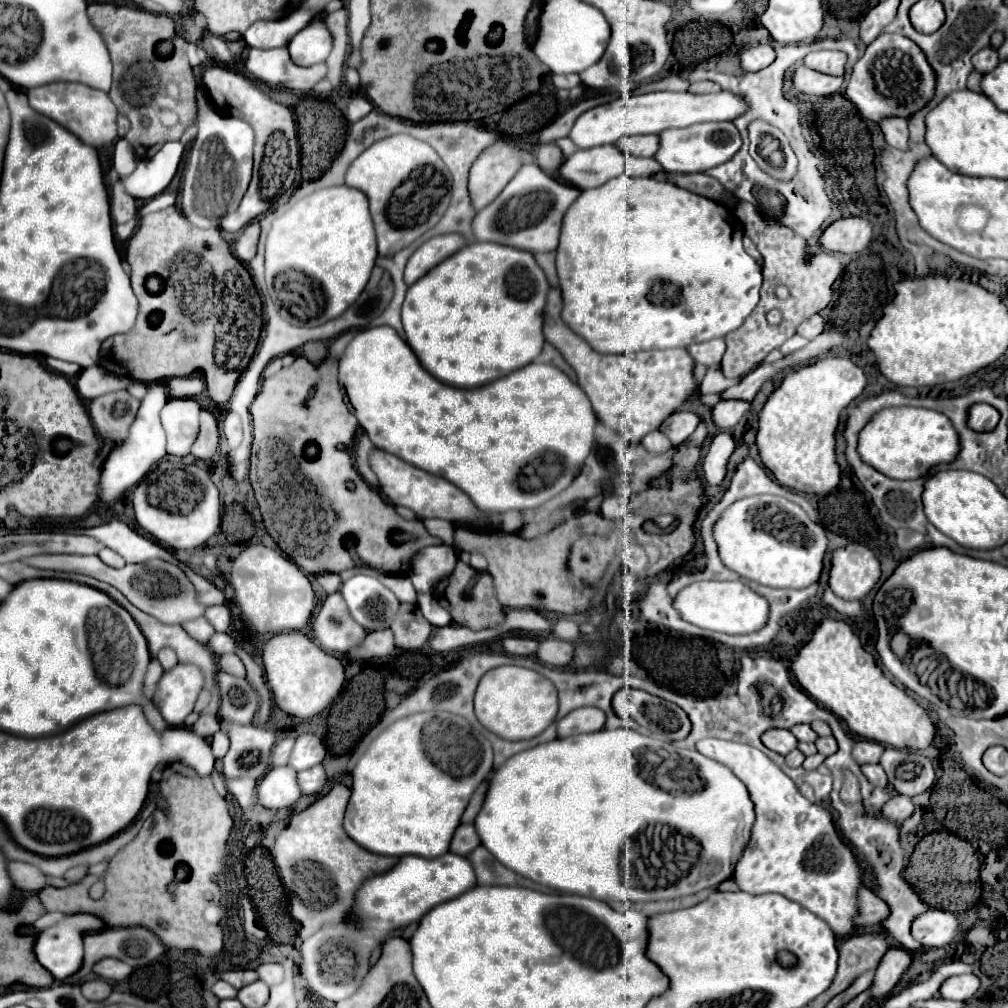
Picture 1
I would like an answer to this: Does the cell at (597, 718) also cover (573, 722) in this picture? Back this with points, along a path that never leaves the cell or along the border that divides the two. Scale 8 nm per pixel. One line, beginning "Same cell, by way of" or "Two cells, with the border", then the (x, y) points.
Same cell, by way of (585, 725)

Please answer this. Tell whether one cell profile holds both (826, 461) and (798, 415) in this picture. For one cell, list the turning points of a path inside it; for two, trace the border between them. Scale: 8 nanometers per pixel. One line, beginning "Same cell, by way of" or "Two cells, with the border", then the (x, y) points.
Same cell, by way of (826, 455), (817, 451)

